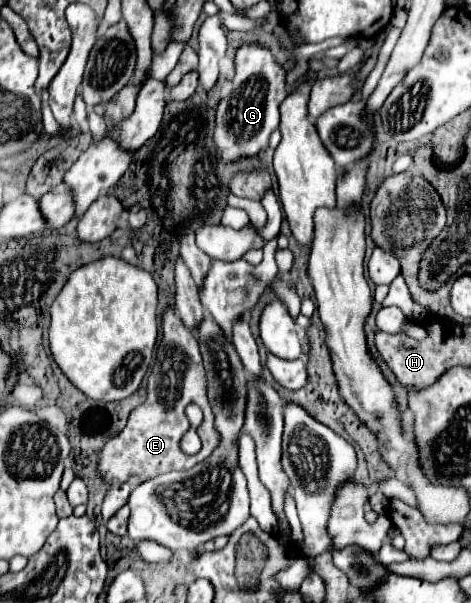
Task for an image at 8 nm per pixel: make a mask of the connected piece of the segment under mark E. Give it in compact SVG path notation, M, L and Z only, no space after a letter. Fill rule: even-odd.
M168 306L162 312L162 342L156 350L156 362L148 378L148 398L138 408L134 408L124 430L114 438L110 438L100 450L96 470L106 484L112 484L114 480L128 482L134 476L140 482L144 482L158 474L166 474L170 470L188 470L212 454L212 450L218 446L220 436L214 430L212 410L206 398L204 376L206 374L202 366L202 356L194 334L186 330L184 322L180 322L174 306ZM188 404L200 406L204 414L204 420L198 426L198 436L202 438L202 450L194 456L184 454L178 444L180 438L190 428L190 420L184 412Z

